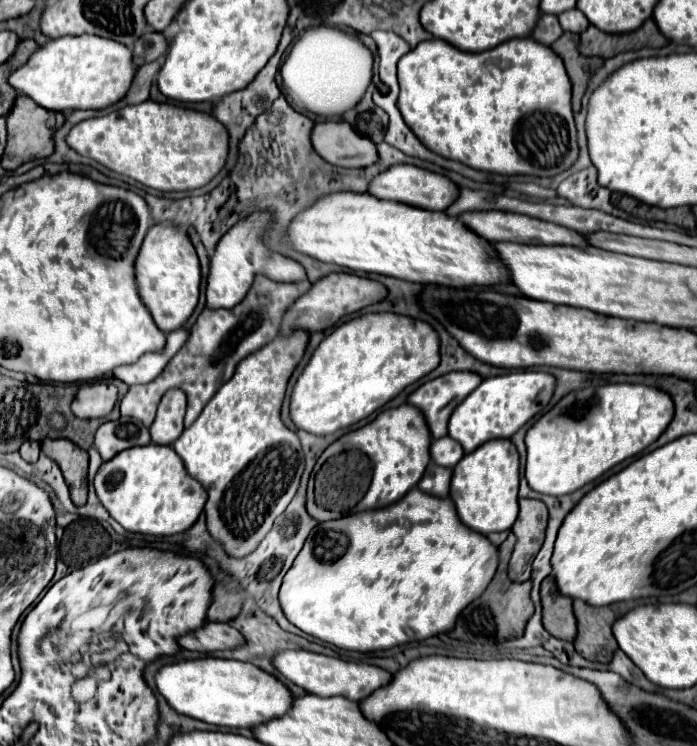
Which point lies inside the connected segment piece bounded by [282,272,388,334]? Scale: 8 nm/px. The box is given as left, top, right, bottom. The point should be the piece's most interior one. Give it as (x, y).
(339, 294)

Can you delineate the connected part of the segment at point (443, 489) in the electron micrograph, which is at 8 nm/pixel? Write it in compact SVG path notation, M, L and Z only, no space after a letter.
M430 464L418 482L418 488L432 494L432 496L448 496L450 490L450 478L452 478L452 468L444 468L438 464Z

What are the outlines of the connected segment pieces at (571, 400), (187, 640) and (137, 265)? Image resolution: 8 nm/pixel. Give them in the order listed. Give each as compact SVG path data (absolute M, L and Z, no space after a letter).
M606 384L600 388L584 388L564 396L550 412L546 412L528 432L526 432L526 480L528 486L540 494L562 496L594 482L612 466L626 458L632 458L646 450L672 422L674 402L668 392L644 386L644 384Z
M208 622L204 628L194 630L182 636L180 646L196 652L216 652L216 650L234 650L244 644L244 636L230 624Z
M154 224L148 228L134 260L134 278L142 304L162 332L180 328L194 312L200 296L200 264L186 232L176 226Z

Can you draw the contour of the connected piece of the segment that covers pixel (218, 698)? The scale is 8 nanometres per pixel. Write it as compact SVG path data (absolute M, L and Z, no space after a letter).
M198 658L198 660L184 660L184 662L164 666L156 674L156 686L176 712L214 726L228 726L228 728L256 728L266 720L274 720L290 712L290 706L294 702L294 696L288 690L288 686L278 678L274 678L272 674L256 668L254 664L224 660L224 658Z

